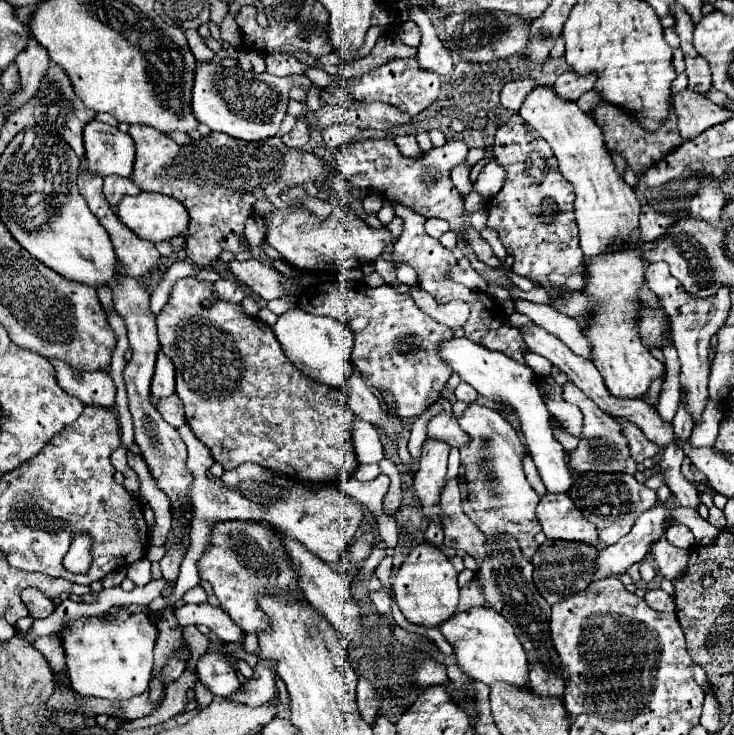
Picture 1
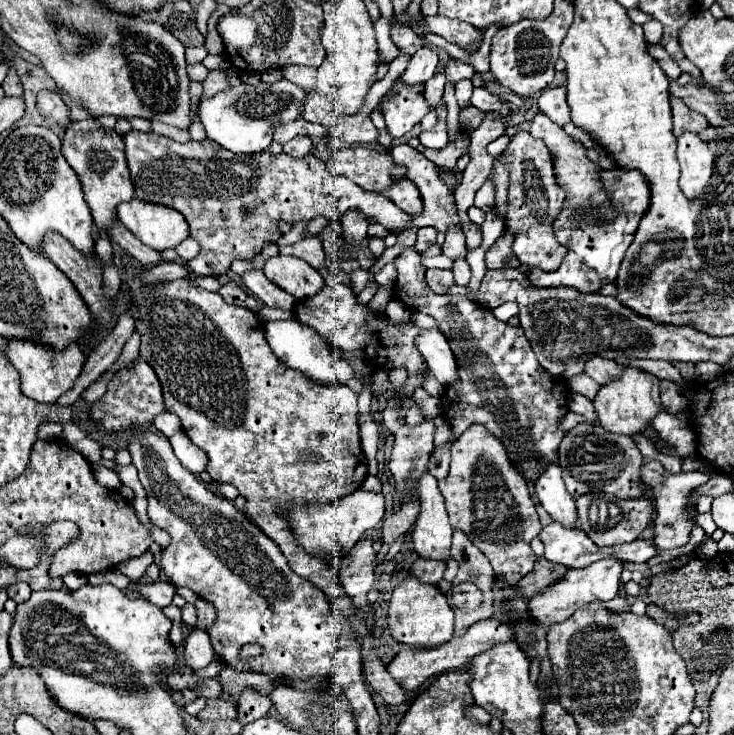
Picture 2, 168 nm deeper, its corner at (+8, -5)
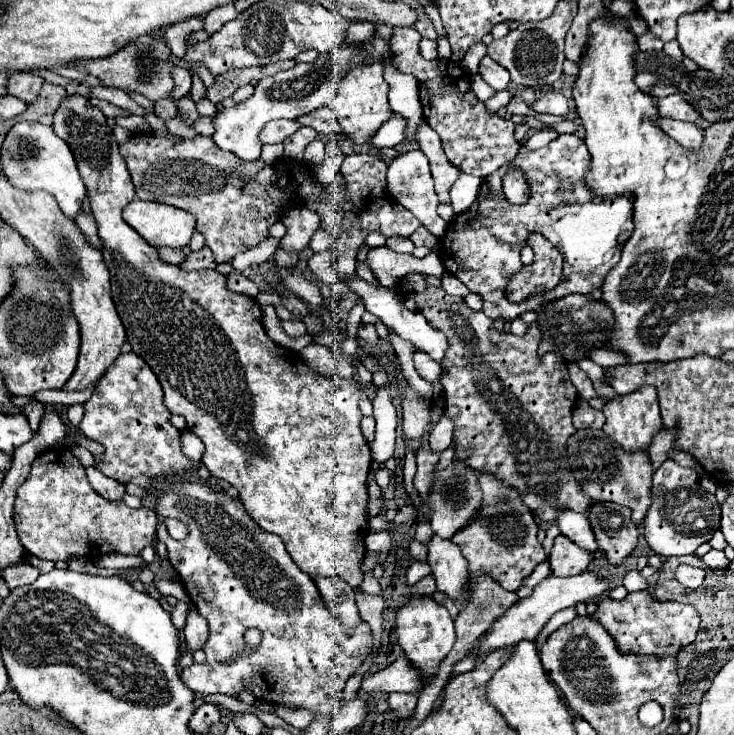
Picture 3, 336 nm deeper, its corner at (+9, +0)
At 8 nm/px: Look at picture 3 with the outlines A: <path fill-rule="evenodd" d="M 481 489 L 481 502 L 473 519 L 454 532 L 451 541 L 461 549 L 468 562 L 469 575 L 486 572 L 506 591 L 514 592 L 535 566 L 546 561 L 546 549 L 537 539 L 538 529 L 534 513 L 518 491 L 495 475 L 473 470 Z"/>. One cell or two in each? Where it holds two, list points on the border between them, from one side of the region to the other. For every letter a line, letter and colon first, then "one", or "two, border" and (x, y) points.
A: one

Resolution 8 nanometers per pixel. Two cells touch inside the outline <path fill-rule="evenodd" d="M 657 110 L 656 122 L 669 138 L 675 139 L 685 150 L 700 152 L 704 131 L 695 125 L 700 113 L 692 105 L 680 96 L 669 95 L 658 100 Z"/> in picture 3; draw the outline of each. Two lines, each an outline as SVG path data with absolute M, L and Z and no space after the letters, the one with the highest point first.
M669 95L659 99L657 110L658 115L679 121L695 122L700 116L700 113L692 105L677 95Z
M662 115L656 116L656 122L669 138L675 139L685 150L700 152L704 144L704 131L695 122L679 121Z

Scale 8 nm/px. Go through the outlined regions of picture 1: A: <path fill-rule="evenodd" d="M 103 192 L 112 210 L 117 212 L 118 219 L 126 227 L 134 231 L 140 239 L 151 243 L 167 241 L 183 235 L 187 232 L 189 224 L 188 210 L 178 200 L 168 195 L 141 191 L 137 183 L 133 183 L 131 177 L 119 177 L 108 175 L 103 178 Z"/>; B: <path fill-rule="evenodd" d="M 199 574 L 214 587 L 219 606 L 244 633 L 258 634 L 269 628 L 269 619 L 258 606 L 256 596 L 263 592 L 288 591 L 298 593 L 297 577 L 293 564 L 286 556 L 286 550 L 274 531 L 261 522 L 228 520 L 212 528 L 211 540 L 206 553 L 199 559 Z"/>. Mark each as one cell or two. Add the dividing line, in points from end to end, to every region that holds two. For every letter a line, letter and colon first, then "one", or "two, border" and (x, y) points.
A: two, border (141, 191), (135, 194), (126, 194), (117, 203), (117, 211)
B: one

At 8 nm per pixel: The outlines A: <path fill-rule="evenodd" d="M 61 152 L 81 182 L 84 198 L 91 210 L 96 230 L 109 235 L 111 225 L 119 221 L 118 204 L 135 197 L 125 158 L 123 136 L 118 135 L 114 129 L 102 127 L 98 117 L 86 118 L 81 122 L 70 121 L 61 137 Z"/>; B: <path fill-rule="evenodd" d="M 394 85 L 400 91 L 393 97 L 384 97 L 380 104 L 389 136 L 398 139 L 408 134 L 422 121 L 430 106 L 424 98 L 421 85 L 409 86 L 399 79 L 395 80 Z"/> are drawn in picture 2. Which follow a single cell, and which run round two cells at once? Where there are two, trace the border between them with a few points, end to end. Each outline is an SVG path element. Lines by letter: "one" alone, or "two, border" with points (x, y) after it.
A: one
B: one

